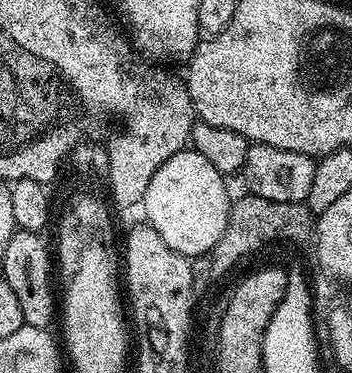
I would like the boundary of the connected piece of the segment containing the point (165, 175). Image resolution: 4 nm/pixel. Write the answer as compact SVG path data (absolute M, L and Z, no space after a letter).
M185 147L180 153L166 159L166 163L158 167L158 171L154 171L150 187L146 187L142 210L144 209L145 215L148 216L145 217L147 224L152 225L154 231L158 231L158 235L162 235L166 247L178 251L183 257L197 259L196 257L202 256L203 253L204 256L211 254L216 248L218 239L222 239L222 231L226 231L228 213L232 209L228 185L224 181L227 181L225 174L220 173L218 167L214 167L214 163L206 159L206 155L191 147Z

